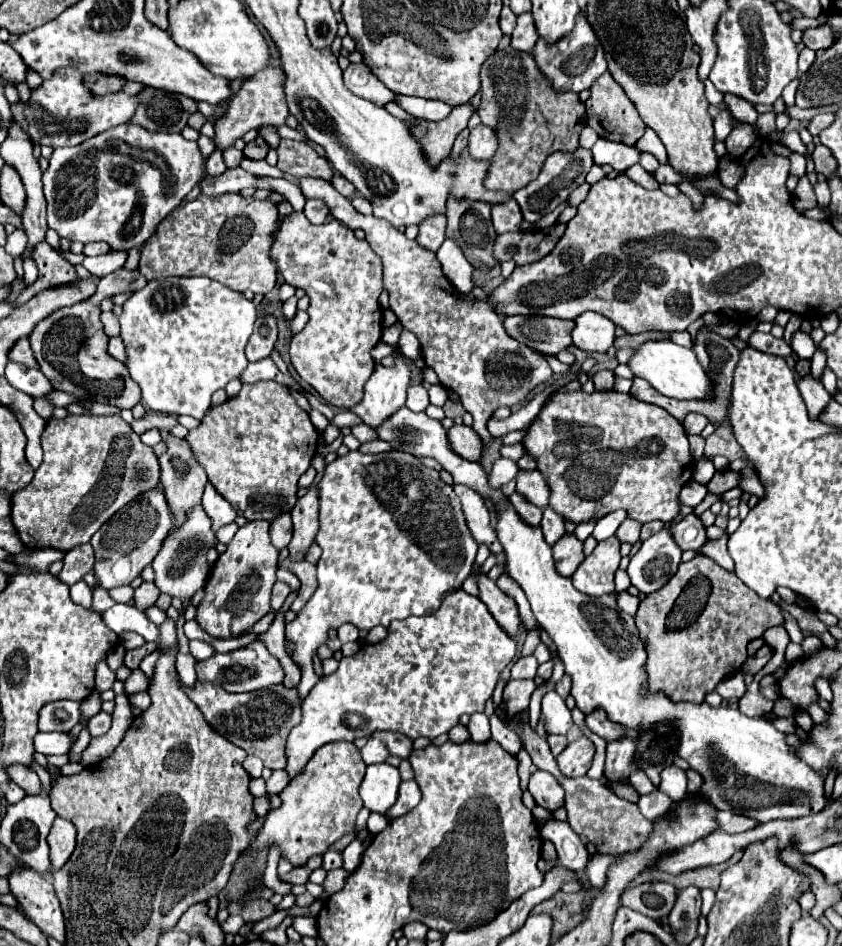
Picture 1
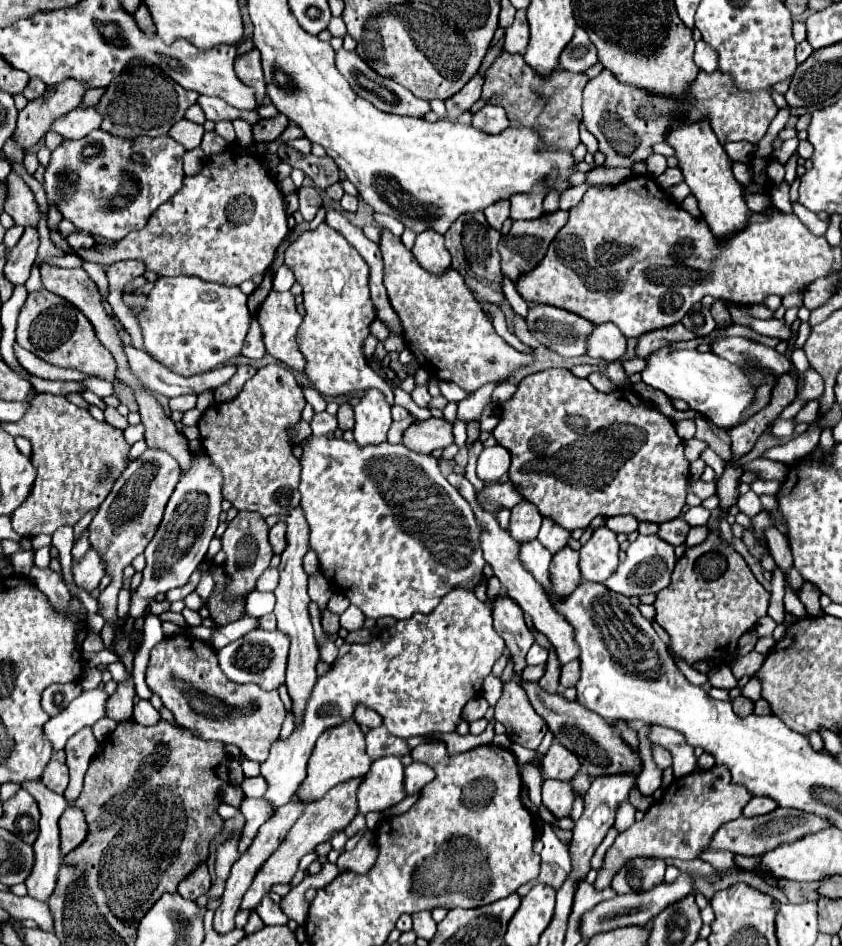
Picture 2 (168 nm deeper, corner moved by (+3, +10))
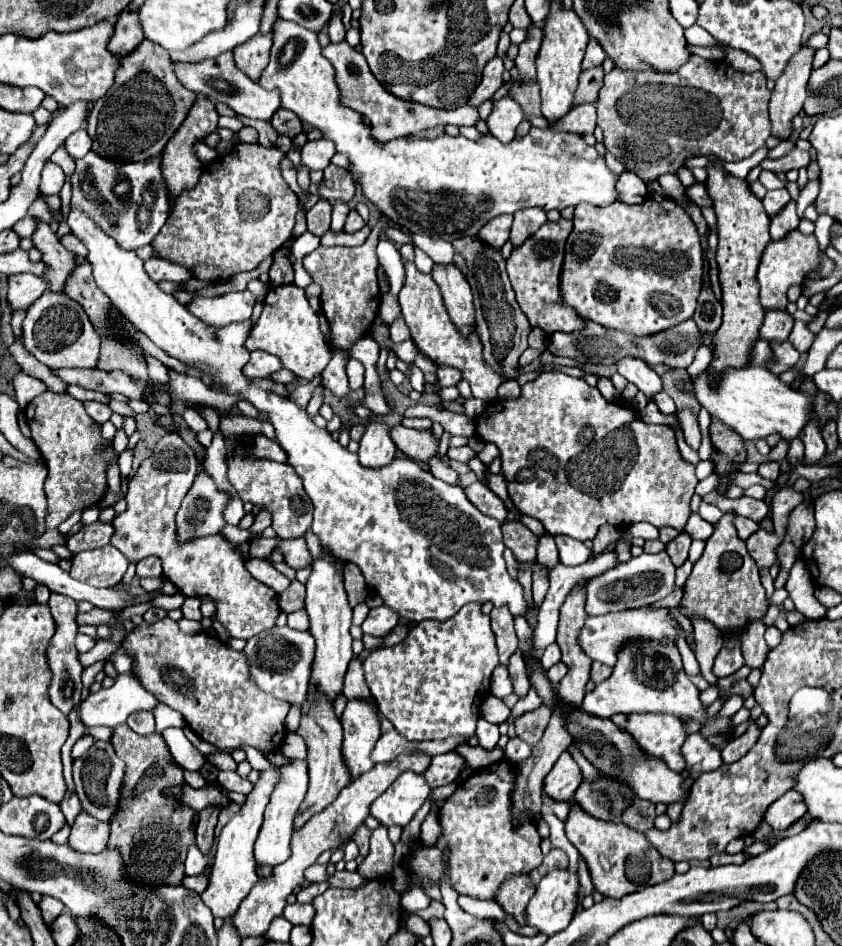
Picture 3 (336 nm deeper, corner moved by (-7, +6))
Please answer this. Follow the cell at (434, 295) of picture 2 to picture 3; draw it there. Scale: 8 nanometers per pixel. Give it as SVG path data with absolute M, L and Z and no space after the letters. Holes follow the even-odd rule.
M404 263L406 269L406 283L398 295L402 315L406 319L406 325L412 333L412 341L420 351L424 351L438 367L442 365L452 365L464 373L464 379L470 381L472 395L478 399L498 399L498 387L504 383L502 377L502 367L486 367L482 359L482 345L478 335L470 335L464 339L458 335L454 323L450 323L450 317L446 315L446 307L442 303L442 293L438 285L434 283L432 275L422 275L414 263Z

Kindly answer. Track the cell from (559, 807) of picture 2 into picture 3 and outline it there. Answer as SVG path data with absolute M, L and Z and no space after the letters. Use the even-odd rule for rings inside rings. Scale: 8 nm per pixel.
M574 801L570 803L572 803L572 809L566 821L566 835L570 843L580 851L582 859L586 861L594 889L598 893L602 893L604 897L622 899L628 893L634 893L644 887L652 887L674 875L674 863L662 857L656 849L652 849L644 833L624 825L622 821L606 823L606 821L588 817L584 815L582 809L576 807Z

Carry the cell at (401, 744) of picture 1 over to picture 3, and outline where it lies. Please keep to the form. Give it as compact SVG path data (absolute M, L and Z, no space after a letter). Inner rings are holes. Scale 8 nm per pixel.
M354 655L350 661L350 667L344 679L344 697L346 699L368 699L370 697L370 689L366 685L362 661L358 655Z

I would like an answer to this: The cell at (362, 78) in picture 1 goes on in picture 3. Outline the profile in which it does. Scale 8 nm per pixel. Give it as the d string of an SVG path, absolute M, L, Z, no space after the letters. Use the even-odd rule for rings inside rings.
M346 41L330 43L328 47L322 49L322 55L334 65L336 83L338 83L338 91L340 91L340 103L344 107L350 107L352 111L366 111L368 117L388 117L388 133L398 133L398 137L404 137L404 135L410 135L410 133L416 133L416 131L422 131L422 129L434 127L434 125L464 127L464 125L476 125L478 123L478 109L468 105L468 103L454 109L454 111L434 111L432 107L418 105L412 101L400 101L400 99L392 97L378 83L378 79L374 79L374 75L368 69L364 55L356 49L352 49Z

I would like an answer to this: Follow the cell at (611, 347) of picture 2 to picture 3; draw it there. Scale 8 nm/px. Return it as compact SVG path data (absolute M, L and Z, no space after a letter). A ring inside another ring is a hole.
M626 357L626 359L620 359L616 367L618 367L618 373L628 383L634 383L638 387L638 391L642 391L650 401L656 393L662 391L662 379L652 371L652 367L648 367L640 359Z

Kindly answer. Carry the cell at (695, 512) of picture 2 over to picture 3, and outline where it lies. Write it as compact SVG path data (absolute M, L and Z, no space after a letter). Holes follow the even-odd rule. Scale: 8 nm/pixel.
M696 513L688 517L688 523L684 527L684 533L688 533L692 539L700 539L700 541L708 541L712 531L714 531L714 527L710 523L706 523L704 519L700 519Z

